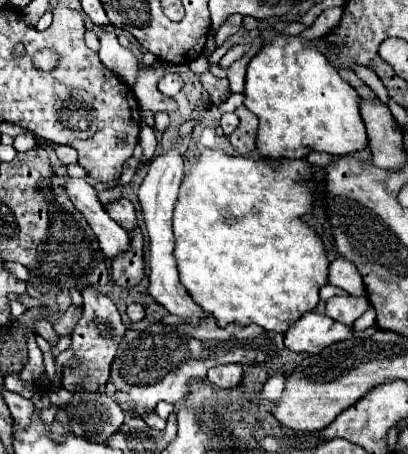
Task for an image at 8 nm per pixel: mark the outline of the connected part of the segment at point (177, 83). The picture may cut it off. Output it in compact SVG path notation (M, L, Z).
M165 74L165 76L159 80L159 90L161 90L165 96L175 96L181 88L183 88L183 78L181 78L179 74Z

